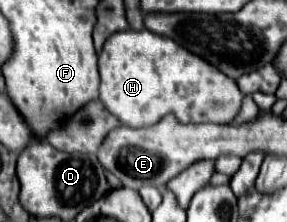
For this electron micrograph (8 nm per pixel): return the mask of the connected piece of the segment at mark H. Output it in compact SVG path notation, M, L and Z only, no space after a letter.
M123 30L107 38L99 53L99 100L125 126L155 126L163 116L173 112L185 124L229 124L237 118L243 92L237 82L221 74L201 56L177 46L171 38L143 30Z

